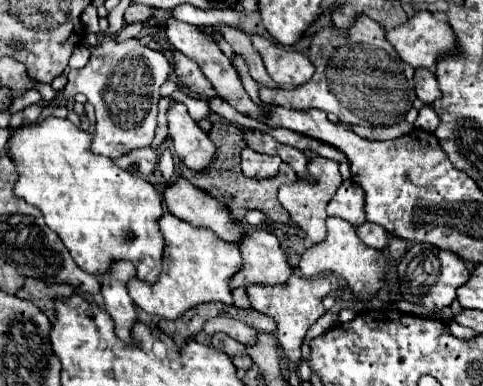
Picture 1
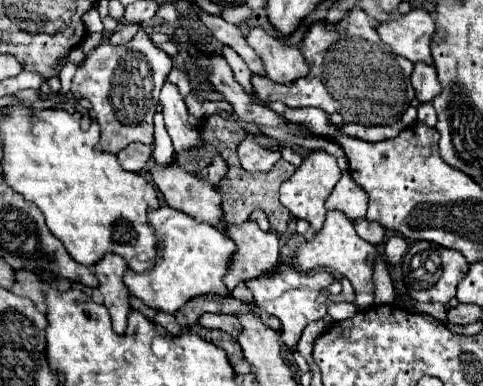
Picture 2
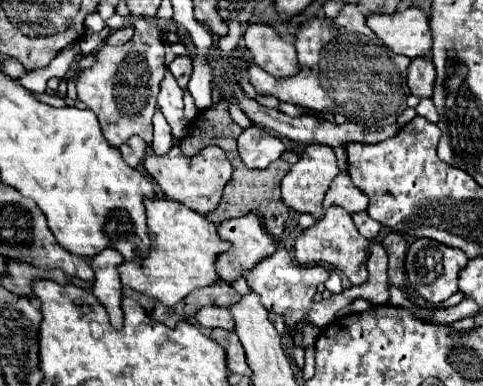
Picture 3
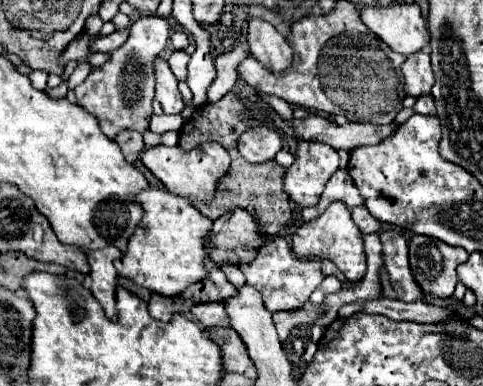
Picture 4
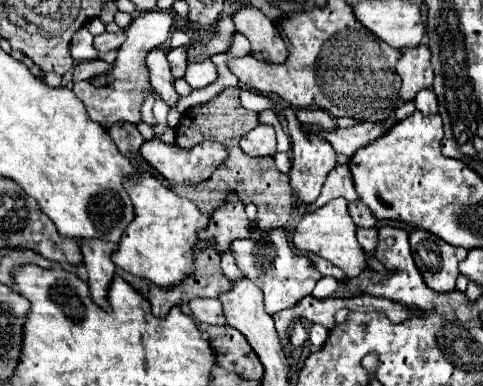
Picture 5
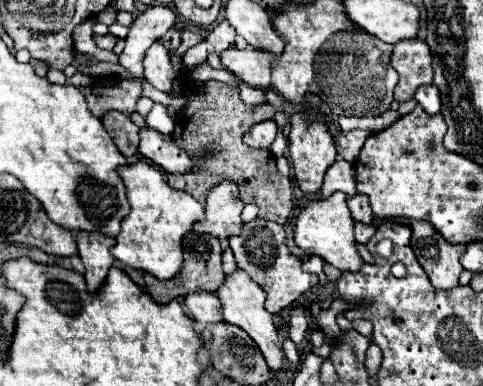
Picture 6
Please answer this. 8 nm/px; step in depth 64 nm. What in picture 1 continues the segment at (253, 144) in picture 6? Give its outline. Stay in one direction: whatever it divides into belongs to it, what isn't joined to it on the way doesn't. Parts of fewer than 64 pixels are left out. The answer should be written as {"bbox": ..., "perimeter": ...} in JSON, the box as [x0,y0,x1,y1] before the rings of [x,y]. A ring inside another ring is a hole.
{"bbox":[242,148,282,180],"perimeter":[[[244,148],[244,154],[242,154],[242,172],[248,178],[254,178],[254,180],[274,178],[274,176],[278,176],[280,164],[282,164],[280,156],[258,154],[258,152],[250,150],[250,148]]]}

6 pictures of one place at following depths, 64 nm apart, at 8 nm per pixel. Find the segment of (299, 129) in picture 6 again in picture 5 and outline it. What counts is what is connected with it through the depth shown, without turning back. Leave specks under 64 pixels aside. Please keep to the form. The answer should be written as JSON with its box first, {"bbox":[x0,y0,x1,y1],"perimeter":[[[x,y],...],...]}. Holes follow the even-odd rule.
{"bbox":[283,108,336,204],"perimeter":[[[286,108],[283,110],[284,118],[288,122],[288,132],[290,132],[290,138],[292,138],[292,152],[294,152],[294,158],[292,158],[292,168],[290,168],[290,186],[292,186],[292,192],[304,202],[304,204],[312,204],[316,202],[316,198],[320,196],[320,190],[322,190],[322,184],[328,176],[328,172],[336,166],[336,152],[334,148],[326,142],[326,140],[320,140],[320,136],[308,136],[302,128],[300,128],[300,122],[296,118],[294,110]]]}

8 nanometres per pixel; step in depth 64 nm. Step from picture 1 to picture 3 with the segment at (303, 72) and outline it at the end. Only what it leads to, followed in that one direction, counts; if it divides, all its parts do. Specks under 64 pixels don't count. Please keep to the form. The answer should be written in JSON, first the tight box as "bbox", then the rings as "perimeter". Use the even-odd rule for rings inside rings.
{"bbox":[244,24,300,78],"perimeter":[[[250,24],[244,46],[254,54],[256,64],[274,78],[288,78],[300,72],[294,44],[284,42],[268,24]]]}

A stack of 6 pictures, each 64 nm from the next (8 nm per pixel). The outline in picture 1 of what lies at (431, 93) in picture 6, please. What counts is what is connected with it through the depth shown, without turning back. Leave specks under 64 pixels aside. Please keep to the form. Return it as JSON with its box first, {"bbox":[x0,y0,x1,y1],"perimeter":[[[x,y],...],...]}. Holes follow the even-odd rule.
{"bbox":[414,106,440,132],"perimeter":[[[424,106],[424,108],[420,110],[416,122],[414,122],[416,128],[426,130],[426,132],[434,132],[434,130],[438,128],[438,124],[440,124],[440,118],[438,118],[438,114],[434,112],[432,106]]]}

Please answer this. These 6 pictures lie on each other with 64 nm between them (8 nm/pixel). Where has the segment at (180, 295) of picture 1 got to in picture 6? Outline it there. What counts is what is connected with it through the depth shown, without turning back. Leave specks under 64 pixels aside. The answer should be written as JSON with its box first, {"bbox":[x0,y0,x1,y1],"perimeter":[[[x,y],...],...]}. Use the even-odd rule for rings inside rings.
{"bbox":[112,162,204,280],"perimeter":[[[138,162],[132,166],[120,166],[118,172],[124,180],[132,210],[122,224],[116,246],[112,248],[112,256],[122,264],[150,274],[158,280],[174,278],[184,262],[182,242],[192,226],[204,220],[204,206],[186,192],[170,188],[162,178],[162,172],[150,164]]]}

